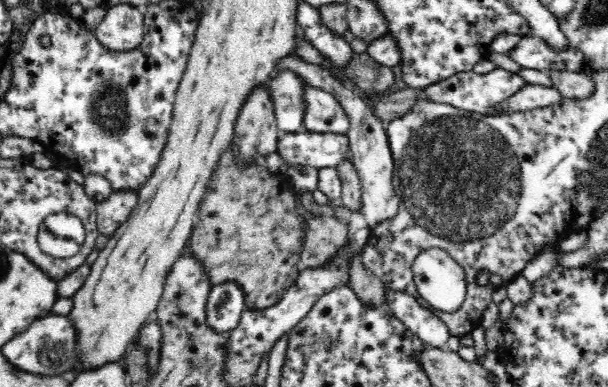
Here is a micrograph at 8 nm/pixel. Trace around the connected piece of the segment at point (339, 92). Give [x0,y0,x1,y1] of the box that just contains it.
[275,53,401,228]

